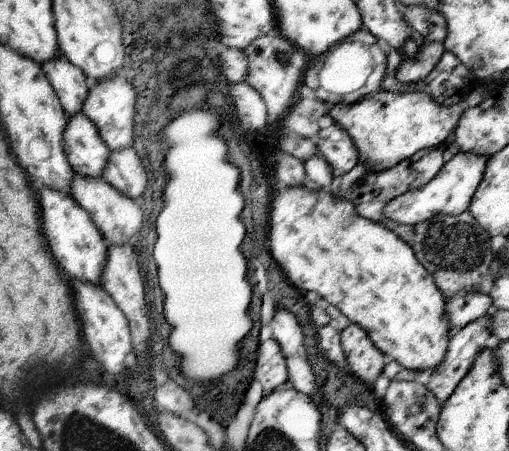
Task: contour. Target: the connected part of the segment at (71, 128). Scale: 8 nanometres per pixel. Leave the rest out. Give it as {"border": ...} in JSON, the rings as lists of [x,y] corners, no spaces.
{"border":[[[83,114],[67,118],[65,126],[65,154],[75,174],[87,178],[101,178],[109,162],[109,148],[99,136],[99,128]]]}

